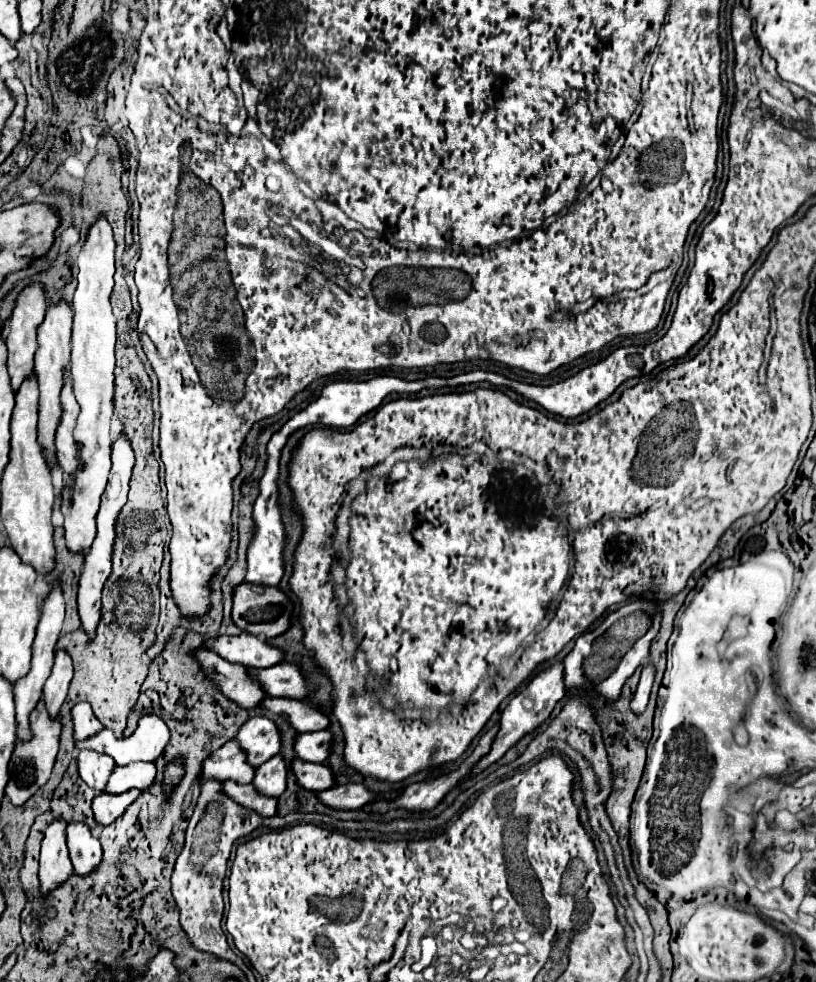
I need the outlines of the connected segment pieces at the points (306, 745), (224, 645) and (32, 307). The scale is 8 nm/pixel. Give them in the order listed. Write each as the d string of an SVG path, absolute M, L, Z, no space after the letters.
M317 731L317 733L301 733L297 735L295 751L299 759L311 763L323 763L331 755L331 731Z
M241 633L235 637L211 637L207 639L209 647L213 647L215 653L219 653L223 659L229 659L231 663L245 663L249 667L273 667L285 659L283 649L273 647L265 643L265 639Z
M33 283L31 287L27 287L19 295L17 307L15 307L15 311L13 311L13 315L7 323L7 333L5 333L7 371L9 371L9 377L11 377L13 393L17 393L21 383L33 375L33 355L37 351L37 327L41 325L41 321L45 317L45 311L47 311L47 301L45 301L45 293L43 293L43 285Z

